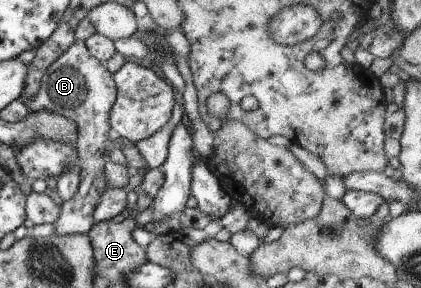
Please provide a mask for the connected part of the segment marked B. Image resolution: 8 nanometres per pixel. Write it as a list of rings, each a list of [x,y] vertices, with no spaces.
[[[82,40],[74,41],[56,60],[46,68],[38,92],[32,100],[23,100],[29,112],[48,110],[52,114],[70,118],[76,124],[76,164],[80,167],[79,183],[74,196],[60,205],[58,220],[54,223],[54,235],[87,233],[94,224],[92,212],[100,200],[100,194],[107,188],[103,175],[106,157],[102,156],[109,147],[112,133],[108,126],[108,112],[114,102],[115,86],[111,74],[96,58],[92,58]]]

